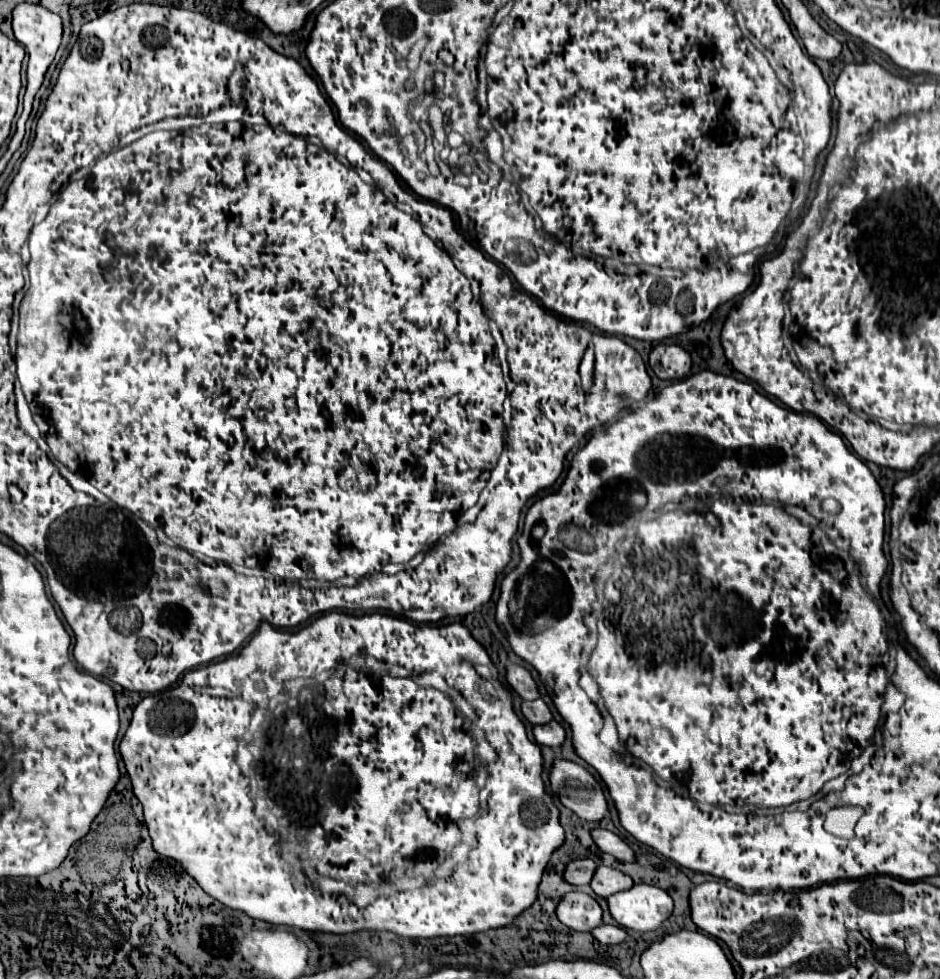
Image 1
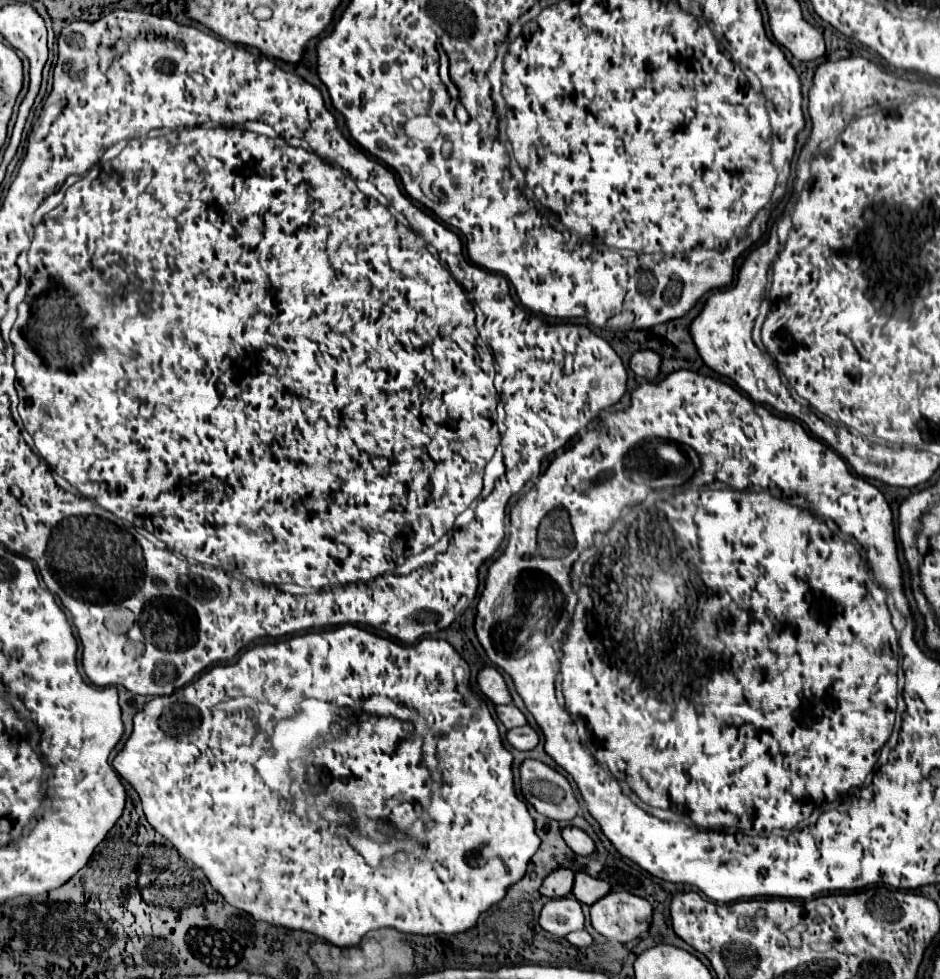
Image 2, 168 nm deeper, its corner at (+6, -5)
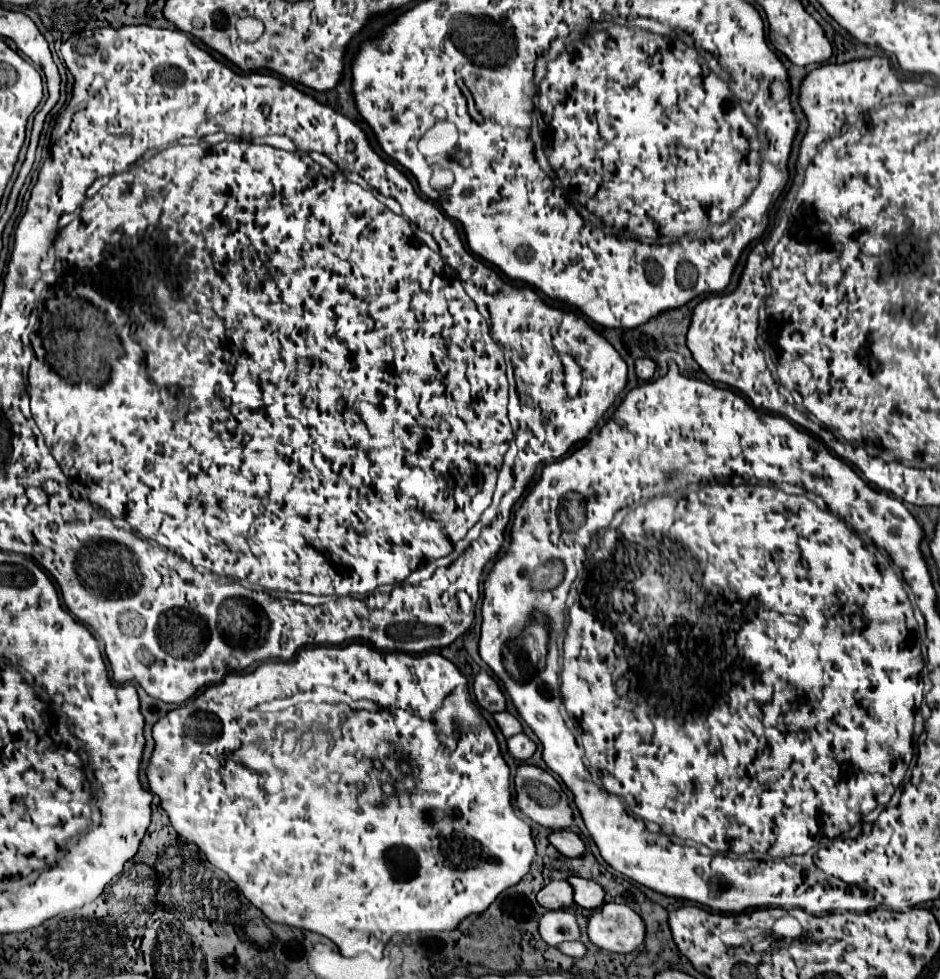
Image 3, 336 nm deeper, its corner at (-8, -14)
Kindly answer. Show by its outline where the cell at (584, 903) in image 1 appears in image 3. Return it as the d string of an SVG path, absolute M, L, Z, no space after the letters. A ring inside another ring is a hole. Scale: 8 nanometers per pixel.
M564 909L546 911L538 921L538 933L548 945L558 945L562 941L580 939L580 929L576 917Z

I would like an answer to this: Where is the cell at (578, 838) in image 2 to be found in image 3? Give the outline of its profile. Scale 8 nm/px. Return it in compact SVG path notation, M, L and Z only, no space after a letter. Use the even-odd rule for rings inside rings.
M566 829L550 831L548 839L550 839L550 845L554 845L556 851L560 851L566 857L580 857L584 853L584 849L586 849L584 841L576 833L566 831Z

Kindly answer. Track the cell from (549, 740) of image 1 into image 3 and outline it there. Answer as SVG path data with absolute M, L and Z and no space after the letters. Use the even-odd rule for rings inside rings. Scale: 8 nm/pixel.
M518 733L510 739L506 739L506 747L508 747L508 753L520 761L526 761L536 751L536 745L524 733Z

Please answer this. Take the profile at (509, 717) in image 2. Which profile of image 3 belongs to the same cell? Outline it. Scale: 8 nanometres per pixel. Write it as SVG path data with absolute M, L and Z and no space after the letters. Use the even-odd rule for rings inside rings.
M506 711L496 713L496 715L494 715L494 721L496 721L496 725L498 725L498 729L502 731L504 737L512 737L512 735L516 735L516 733L522 733L520 721L518 721L514 715L506 713Z

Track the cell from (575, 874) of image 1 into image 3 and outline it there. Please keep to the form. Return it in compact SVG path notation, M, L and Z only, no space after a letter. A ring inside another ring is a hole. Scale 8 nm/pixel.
M550 881L536 895L538 903L546 909L568 909L572 901L572 887L566 881Z

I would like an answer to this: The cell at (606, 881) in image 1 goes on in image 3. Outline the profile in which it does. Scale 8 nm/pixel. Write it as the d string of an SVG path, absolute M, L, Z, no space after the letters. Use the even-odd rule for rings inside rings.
M576 875L566 877L566 881L570 883L570 887L574 887L574 903L578 907L584 909L596 909L602 905L604 901L604 889L600 885L596 885L590 879L582 879Z

